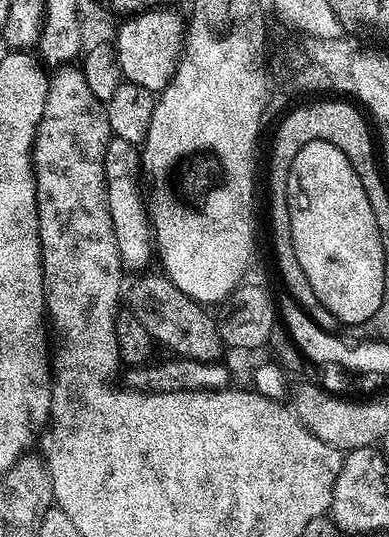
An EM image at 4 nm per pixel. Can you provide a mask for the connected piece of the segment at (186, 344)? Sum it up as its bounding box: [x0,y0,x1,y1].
[128,271,224,362]

